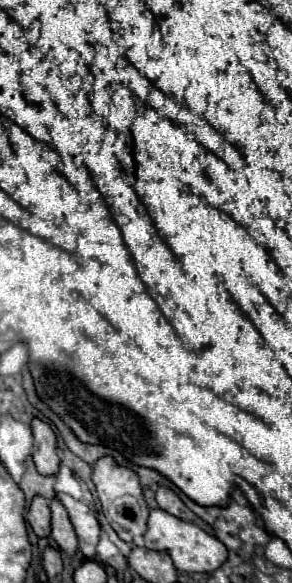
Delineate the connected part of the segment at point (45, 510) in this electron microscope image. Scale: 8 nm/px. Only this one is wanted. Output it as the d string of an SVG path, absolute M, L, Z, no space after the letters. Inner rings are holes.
M35 497L31 503L31 509L27 513L27 521L33 527L37 537L49 537L51 533L51 509L49 501L43 497Z

